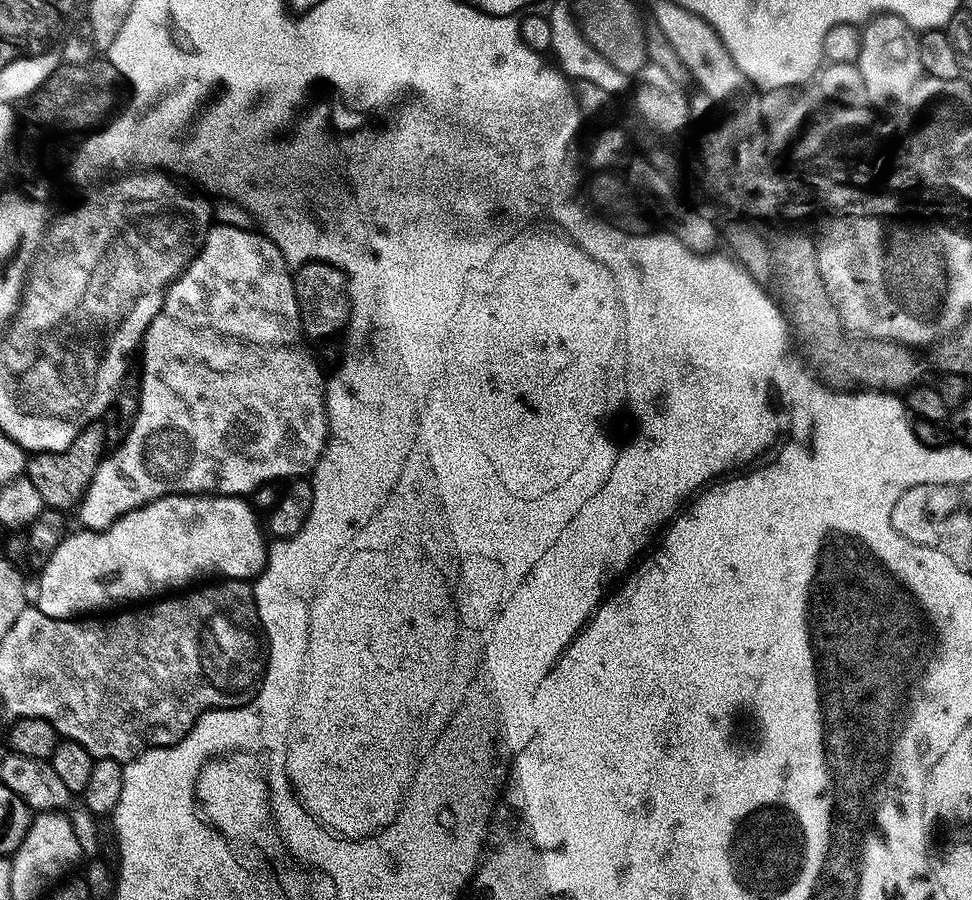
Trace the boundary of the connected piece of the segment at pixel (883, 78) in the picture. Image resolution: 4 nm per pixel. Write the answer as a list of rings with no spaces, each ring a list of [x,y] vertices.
[[[885,16],[872,17],[859,29],[860,49],[855,66],[862,76],[862,86],[867,103],[888,104],[905,95],[917,80],[921,79],[922,71],[919,64],[917,37],[914,30],[902,18]]]

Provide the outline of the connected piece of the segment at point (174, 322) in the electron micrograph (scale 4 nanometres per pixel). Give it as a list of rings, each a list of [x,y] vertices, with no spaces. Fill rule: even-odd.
[[[217,223],[212,226],[208,232],[208,236],[204,240],[204,244],[200,248],[200,252],[197,253],[195,258],[189,262],[187,268],[168,285],[168,290],[164,294],[164,301],[162,306],[158,310],[158,314],[154,318],[154,322],[150,322],[150,326],[146,334],[144,335],[144,342],[142,345],[142,355],[140,360],[140,372],[138,372],[139,379],[139,392],[140,392],[140,405],[138,406],[137,417],[134,418],[133,425],[130,426],[130,430],[119,441],[120,444],[116,448],[116,453],[105,455],[101,460],[98,470],[94,474],[94,478],[90,482],[90,486],[86,490],[84,499],[80,501],[78,505],[78,513],[80,512],[80,520],[85,529],[90,532],[101,532],[108,528],[115,520],[120,516],[132,512],[135,508],[141,508],[144,504],[154,502],[158,498],[163,496],[186,496],[189,494],[212,494],[220,490],[228,490],[232,484],[232,479],[236,479],[236,488],[234,488],[235,495],[247,497],[249,494],[256,491],[256,489],[262,487],[263,484],[270,484],[273,482],[281,482],[280,480],[287,481],[289,478],[300,478],[305,474],[311,473],[315,468],[316,463],[319,462],[321,454],[324,452],[324,447],[328,445],[328,407],[324,401],[324,393],[326,391],[326,372],[320,369],[320,364],[316,361],[316,356],[311,352],[309,341],[306,339],[303,326],[300,324],[298,302],[295,300],[295,282],[293,280],[293,269],[286,262],[286,258],[282,254],[282,250],[278,250],[278,246],[267,236],[263,231],[255,230],[251,232],[248,228],[239,228],[236,224],[220,224]]]

